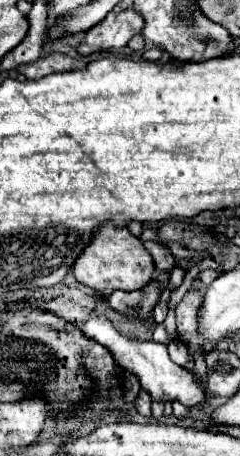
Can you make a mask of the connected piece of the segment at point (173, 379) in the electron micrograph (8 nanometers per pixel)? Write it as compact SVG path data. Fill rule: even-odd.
M93 317L87 323L79 325L79 329L83 331L85 337L95 339L97 343L105 345L113 353L113 357L115 357L115 361L119 363L121 369L127 369L127 371L135 373L137 379L141 381L141 387L151 395L153 401L161 401L161 403L179 401L185 407L203 409L203 403L207 399L207 393L205 393L203 385L193 377L191 371L187 371L185 367L175 365L169 359L169 353L167 353L165 345L155 343L155 341L133 341L133 339L121 335L119 331L115 331L111 321L107 321L105 317Z

